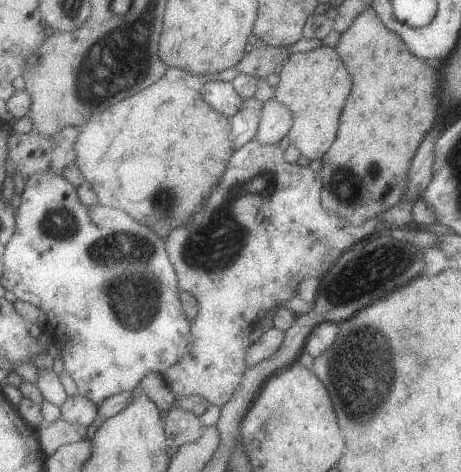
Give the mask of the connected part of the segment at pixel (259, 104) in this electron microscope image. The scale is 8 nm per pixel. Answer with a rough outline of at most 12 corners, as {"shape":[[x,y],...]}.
{"shape":[[257,96],[232,119],[236,151],[258,137],[266,106]]}

